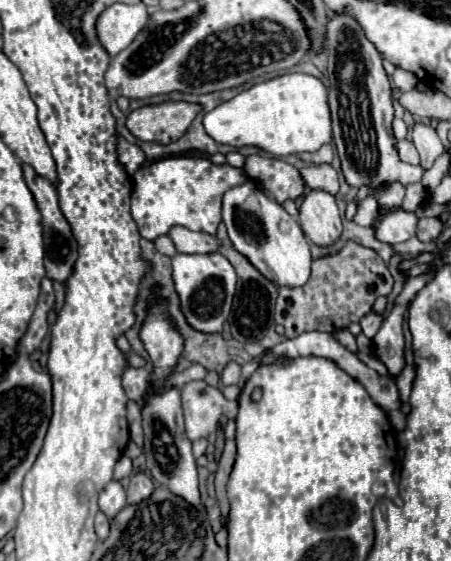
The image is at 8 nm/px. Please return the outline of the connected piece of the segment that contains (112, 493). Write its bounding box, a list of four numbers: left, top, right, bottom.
[98,481,126,519]

